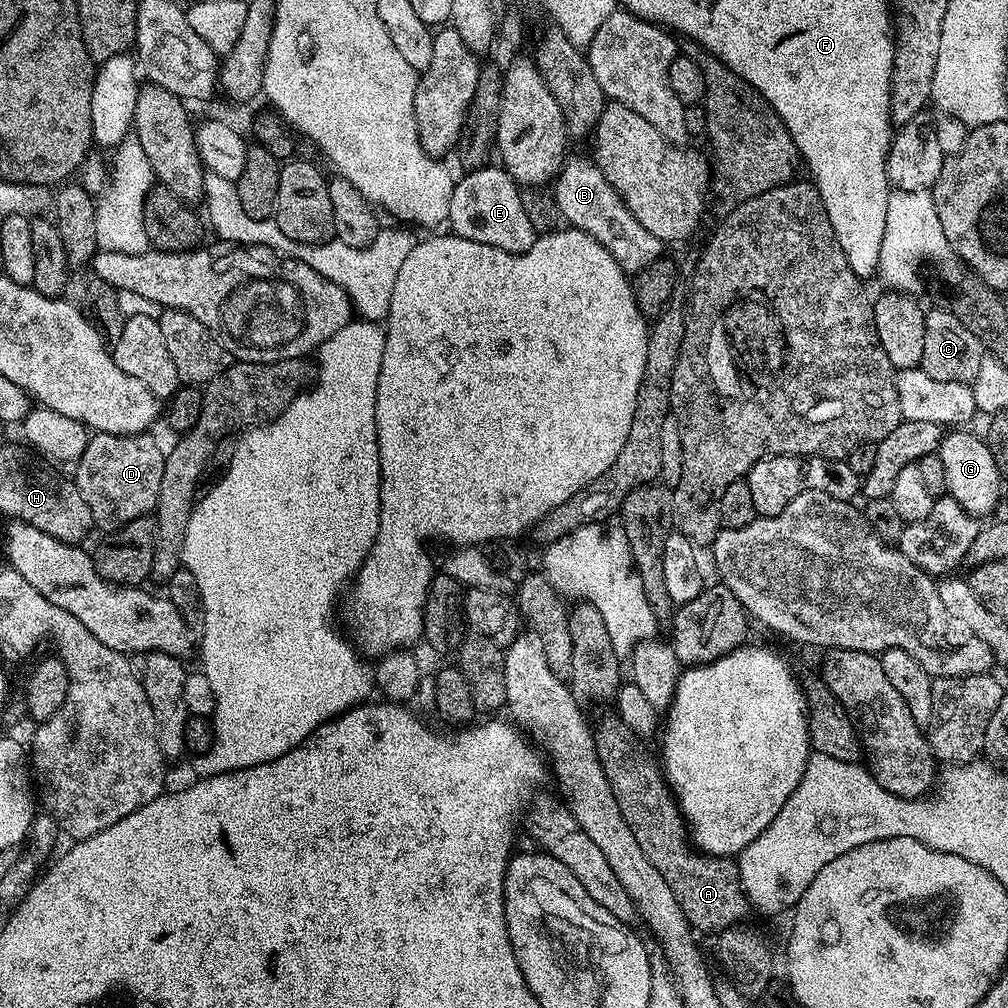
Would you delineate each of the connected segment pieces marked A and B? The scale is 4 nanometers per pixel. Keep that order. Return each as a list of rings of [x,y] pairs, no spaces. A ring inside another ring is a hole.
[[[615,714],[602,717],[597,724],[595,721],[592,737],[602,770],[622,810],[622,818],[626,818],[626,826],[630,826],[638,846],[642,846],[646,858],[650,858],[650,863],[670,886],[688,923],[697,933],[711,934],[739,925],[743,921],[740,919],[750,912],[748,898],[740,885],[739,867],[728,858],[709,856],[699,850],[688,852],[690,840],[686,835],[684,814],[665,781],[663,771],[655,763],[652,765],[647,754],[640,749],[641,741]]]
[[[569,155],[554,177],[555,184],[554,197],[561,217],[571,227],[590,234],[590,238],[598,241],[612,255],[614,262],[618,262],[623,272],[641,272],[661,259],[661,240],[654,238],[654,234],[650,234],[650,230],[642,227],[638,218],[630,214],[622,198],[612,189],[610,182],[606,182],[602,170],[591,159],[583,160],[580,156]]]

